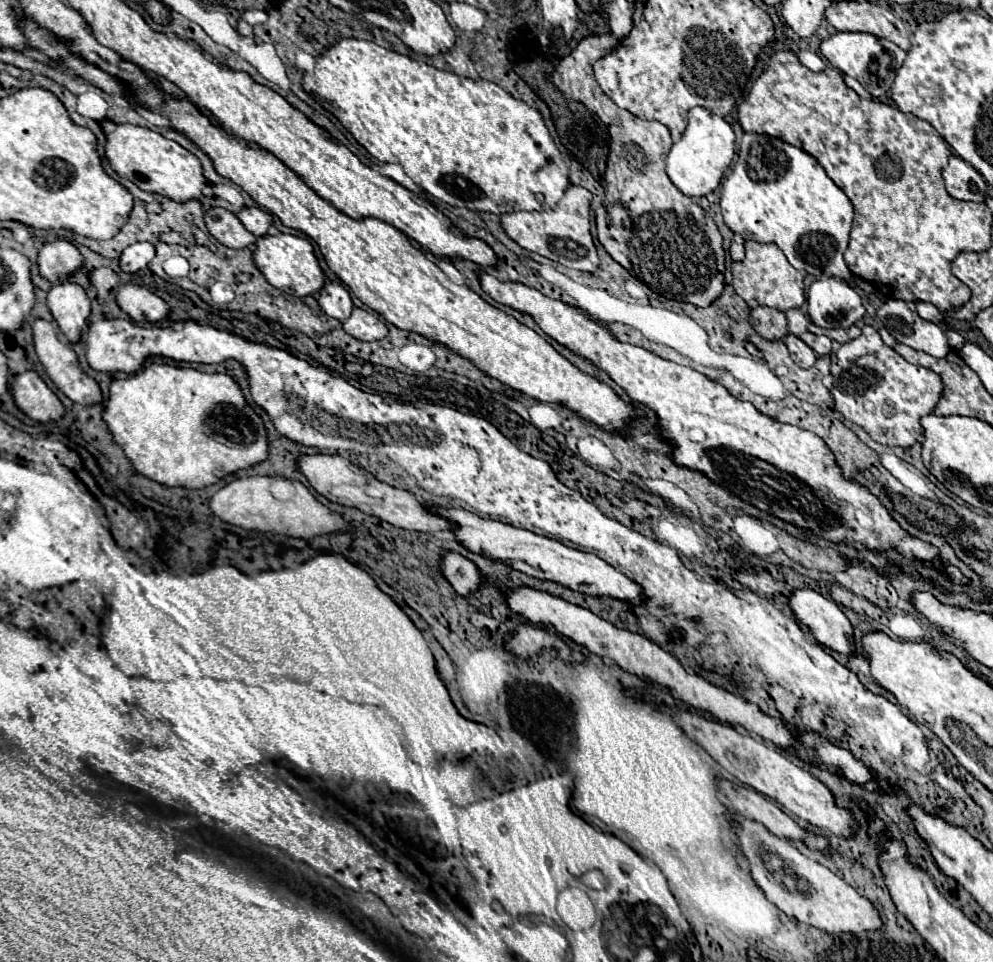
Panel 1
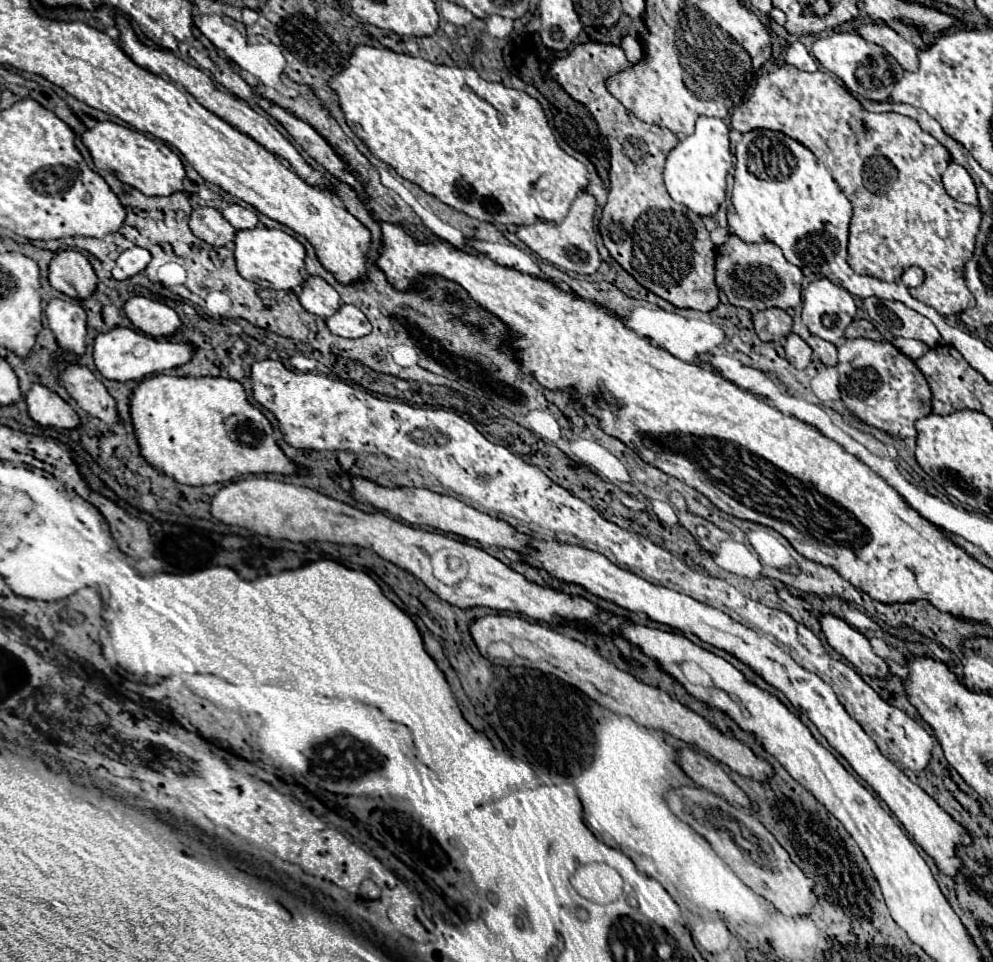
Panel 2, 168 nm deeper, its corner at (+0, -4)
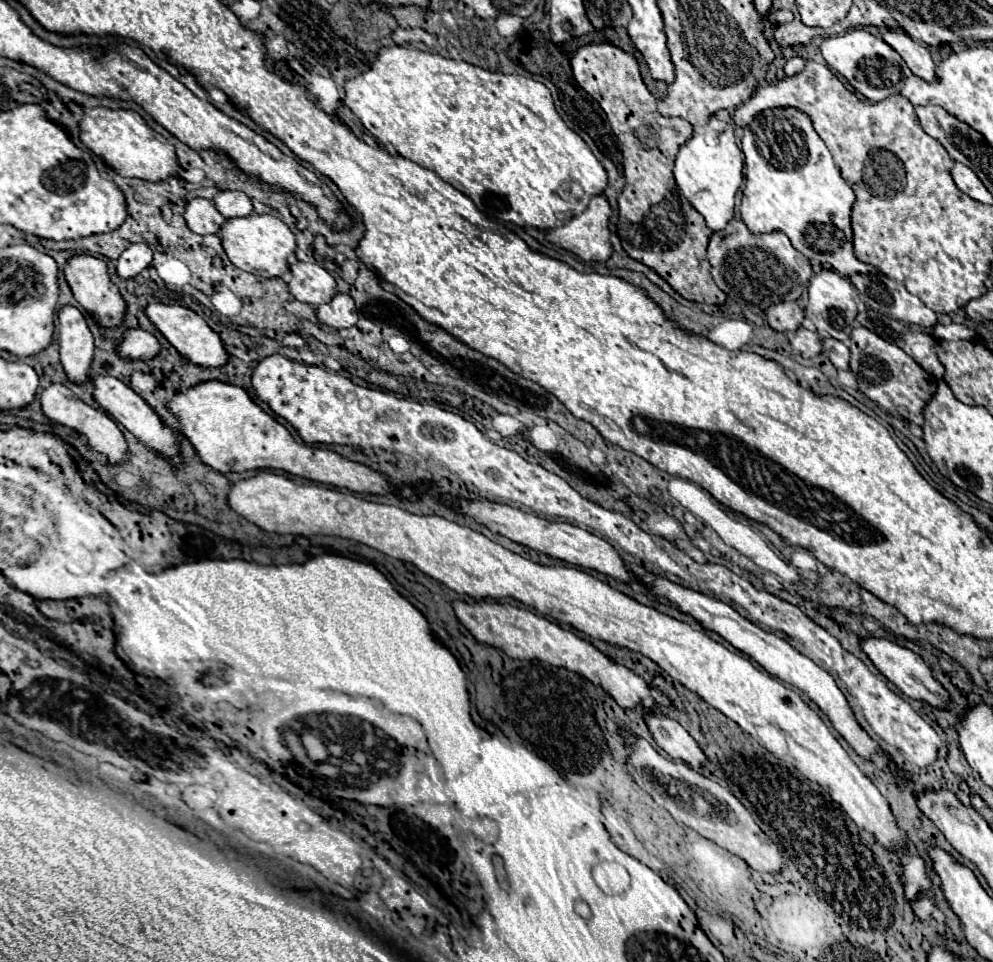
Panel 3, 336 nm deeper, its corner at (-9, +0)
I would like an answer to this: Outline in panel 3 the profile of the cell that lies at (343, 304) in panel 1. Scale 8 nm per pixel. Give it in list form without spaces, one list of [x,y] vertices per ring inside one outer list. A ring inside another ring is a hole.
[[[292,262],[288,292],[300,302],[318,306],[320,302],[328,302],[328,298],[336,294],[336,282],[320,264]]]

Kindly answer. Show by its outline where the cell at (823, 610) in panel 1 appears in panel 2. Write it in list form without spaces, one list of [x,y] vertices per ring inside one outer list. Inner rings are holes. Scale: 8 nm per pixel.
[[[821,614],[819,624],[829,646],[847,662],[851,662],[859,672],[877,678],[885,678],[889,674],[887,662],[871,652],[869,640],[859,630],[851,628],[843,618],[835,614]]]

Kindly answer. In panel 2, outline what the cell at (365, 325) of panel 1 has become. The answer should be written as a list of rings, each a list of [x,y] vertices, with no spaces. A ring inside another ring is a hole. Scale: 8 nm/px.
[[[343,304],[337,314],[327,318],[327,326],[341,338],[361,338],[373,330],[367,316],[359,308],[349,304]]]

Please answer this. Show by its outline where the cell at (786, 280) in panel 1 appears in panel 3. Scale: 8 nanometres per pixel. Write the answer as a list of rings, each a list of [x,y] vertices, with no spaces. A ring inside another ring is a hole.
[[[732,218],[728,226],[714,232],[708,242],[710,274],[716,286],[738,304],[754,304],[766,310],[770,304],[798,300],[808,286],[812,266],[804,254],[800,254],[782,232],[752,234],[740,218]]]

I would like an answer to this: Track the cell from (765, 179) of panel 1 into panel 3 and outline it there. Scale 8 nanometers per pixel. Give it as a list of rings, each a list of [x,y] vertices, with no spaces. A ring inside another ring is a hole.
[[[786,106],[760,112],[744,126],[740,148],[746,156],[746,186],[742,190],[740,214],[750,232],[784,232],[806,258],[830,264],[844,276],[872,270],[872,266],[854,256],[852,248],[850,210],[854,190],[840,176],[828,146],[802,110]]]

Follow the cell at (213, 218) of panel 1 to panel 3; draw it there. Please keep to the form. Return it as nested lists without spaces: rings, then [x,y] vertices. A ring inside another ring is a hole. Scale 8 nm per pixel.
[[[206,198],[190,200],[184,210],[184,220],[188,228],[196,234],[216,234],[226,222],[216,206],[212,206],[212,202]]]

